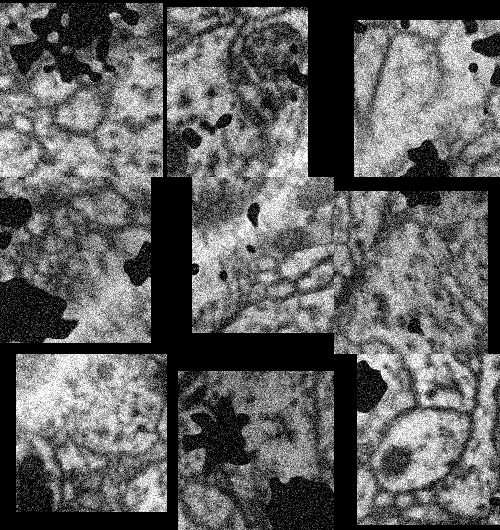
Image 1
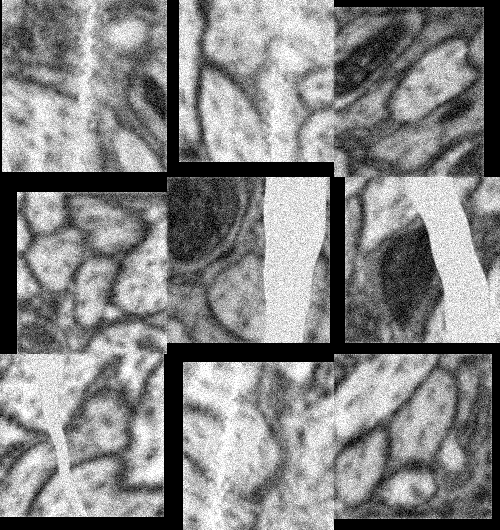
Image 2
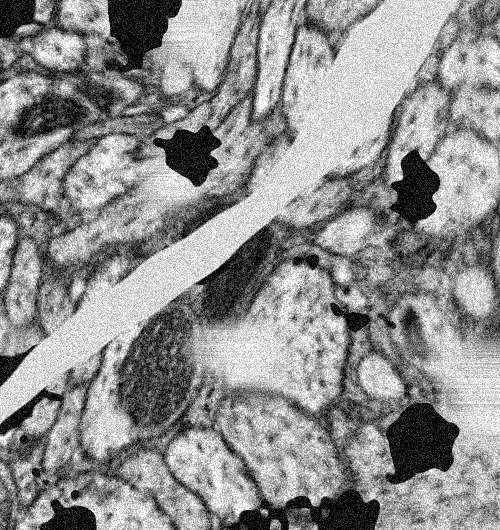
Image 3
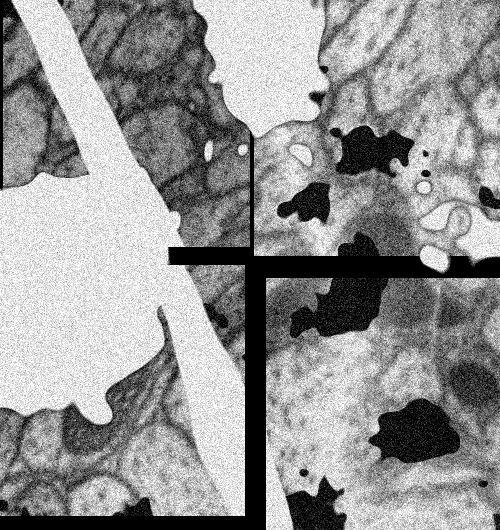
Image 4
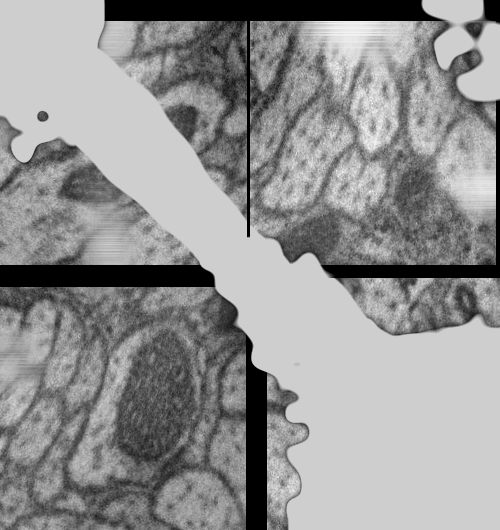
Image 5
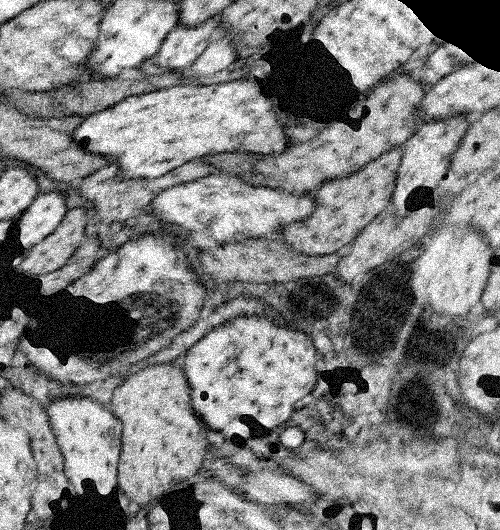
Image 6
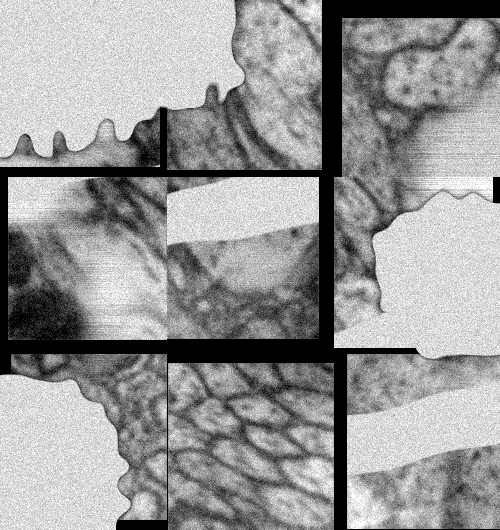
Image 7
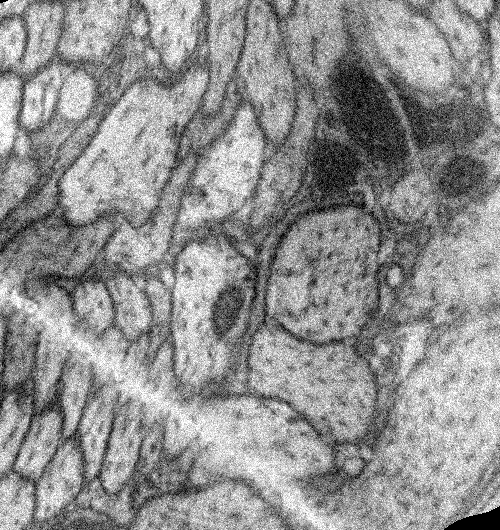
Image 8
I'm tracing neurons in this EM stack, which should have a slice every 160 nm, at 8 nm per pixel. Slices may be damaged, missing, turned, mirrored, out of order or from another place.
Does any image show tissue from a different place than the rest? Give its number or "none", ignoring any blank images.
1

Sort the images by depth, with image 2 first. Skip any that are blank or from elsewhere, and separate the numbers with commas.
2, 3, 5, 4, 6, 8, 7

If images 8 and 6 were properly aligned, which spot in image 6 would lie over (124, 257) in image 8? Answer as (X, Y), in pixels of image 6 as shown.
(119, 188)

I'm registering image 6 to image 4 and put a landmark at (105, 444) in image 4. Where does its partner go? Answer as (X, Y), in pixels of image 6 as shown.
(99, 386)

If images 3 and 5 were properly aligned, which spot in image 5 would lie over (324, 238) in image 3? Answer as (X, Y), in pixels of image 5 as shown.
(356, 258)

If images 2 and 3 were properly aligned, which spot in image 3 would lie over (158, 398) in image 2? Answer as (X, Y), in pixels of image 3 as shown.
(263, 46)

